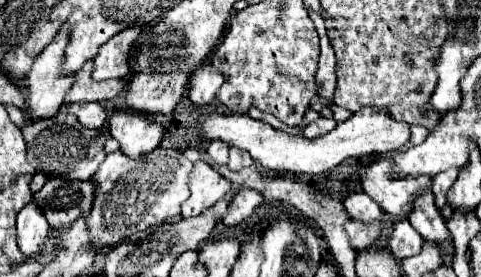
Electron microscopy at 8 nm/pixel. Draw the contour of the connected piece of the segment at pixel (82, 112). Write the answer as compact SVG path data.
M70 103L66 111L76 115L78 121L88 129L100 129L106 121L106 109L100 103Z

